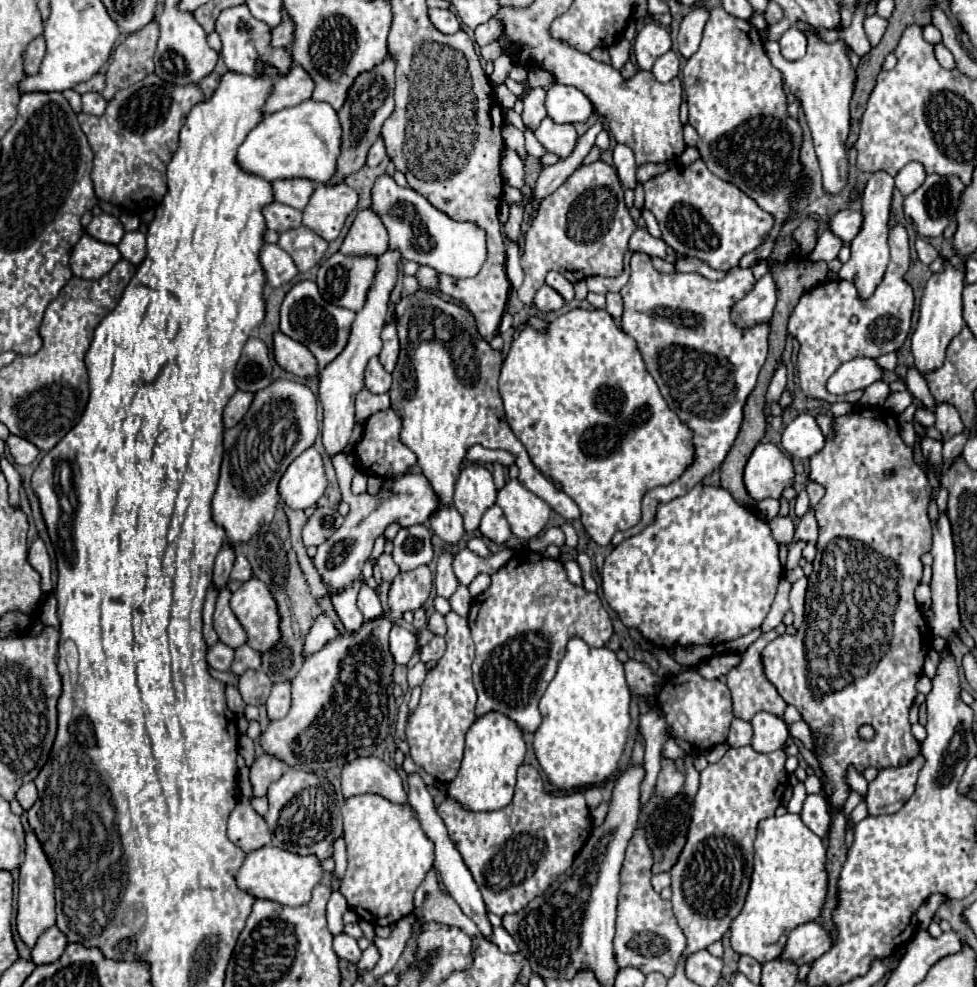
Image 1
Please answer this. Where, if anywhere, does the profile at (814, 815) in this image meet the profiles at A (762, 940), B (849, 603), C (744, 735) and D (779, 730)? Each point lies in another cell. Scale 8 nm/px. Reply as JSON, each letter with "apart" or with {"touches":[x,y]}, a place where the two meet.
{"A":{"touches":[811,829]},"B":{"touches":[828,801]},"C":"apart","D":"apart"}

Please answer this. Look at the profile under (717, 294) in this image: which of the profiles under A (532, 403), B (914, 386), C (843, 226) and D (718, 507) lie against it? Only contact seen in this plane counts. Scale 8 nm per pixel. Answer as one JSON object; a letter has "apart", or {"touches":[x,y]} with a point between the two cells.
{"A":{"touches":[673,411]},"B":"apart","C":"apart","D":{"touches":[655,512]}}

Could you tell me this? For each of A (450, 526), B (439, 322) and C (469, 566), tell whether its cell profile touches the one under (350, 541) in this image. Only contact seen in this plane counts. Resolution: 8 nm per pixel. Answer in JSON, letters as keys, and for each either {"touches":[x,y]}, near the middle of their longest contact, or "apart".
{"A":{"touches":[433,512]},"B":{"touches":[432,487]},"C":"apart"}

